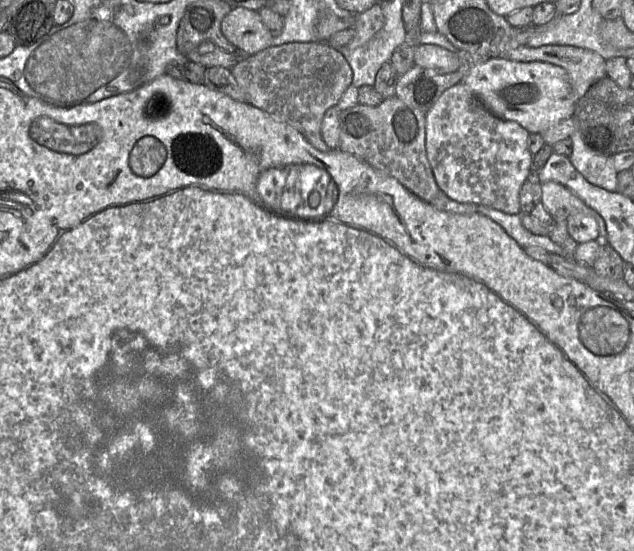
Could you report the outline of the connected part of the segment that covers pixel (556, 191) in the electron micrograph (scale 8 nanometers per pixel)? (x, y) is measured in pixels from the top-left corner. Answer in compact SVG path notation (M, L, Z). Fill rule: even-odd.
M548 181L541 183L541 190L541 201L555 221L567 221L568 217L575 214L590 215L598 223L600 240L602 243L606 243L606 224L597 211L587 206L568 188L557 182Z

